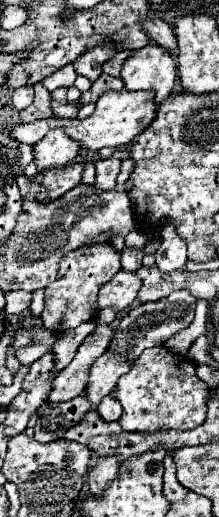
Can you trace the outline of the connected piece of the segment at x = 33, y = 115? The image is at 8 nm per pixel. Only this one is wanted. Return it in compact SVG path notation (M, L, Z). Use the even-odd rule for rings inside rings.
M37 83L35 85L35 101L33 101L33 105L29 105L21 111L21 123L31 123L35 119L49 119L49 117L53 117L51 93L41 83Z

